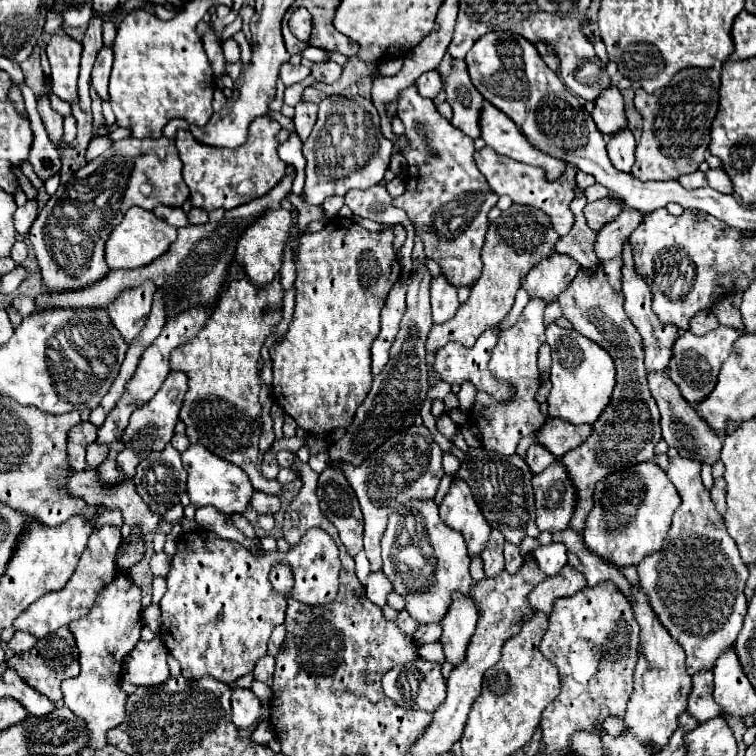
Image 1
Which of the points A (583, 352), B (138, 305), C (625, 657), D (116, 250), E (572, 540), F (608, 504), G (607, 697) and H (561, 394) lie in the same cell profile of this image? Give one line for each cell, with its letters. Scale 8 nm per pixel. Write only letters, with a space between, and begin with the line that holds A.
A H
B
C G
D
E
F

